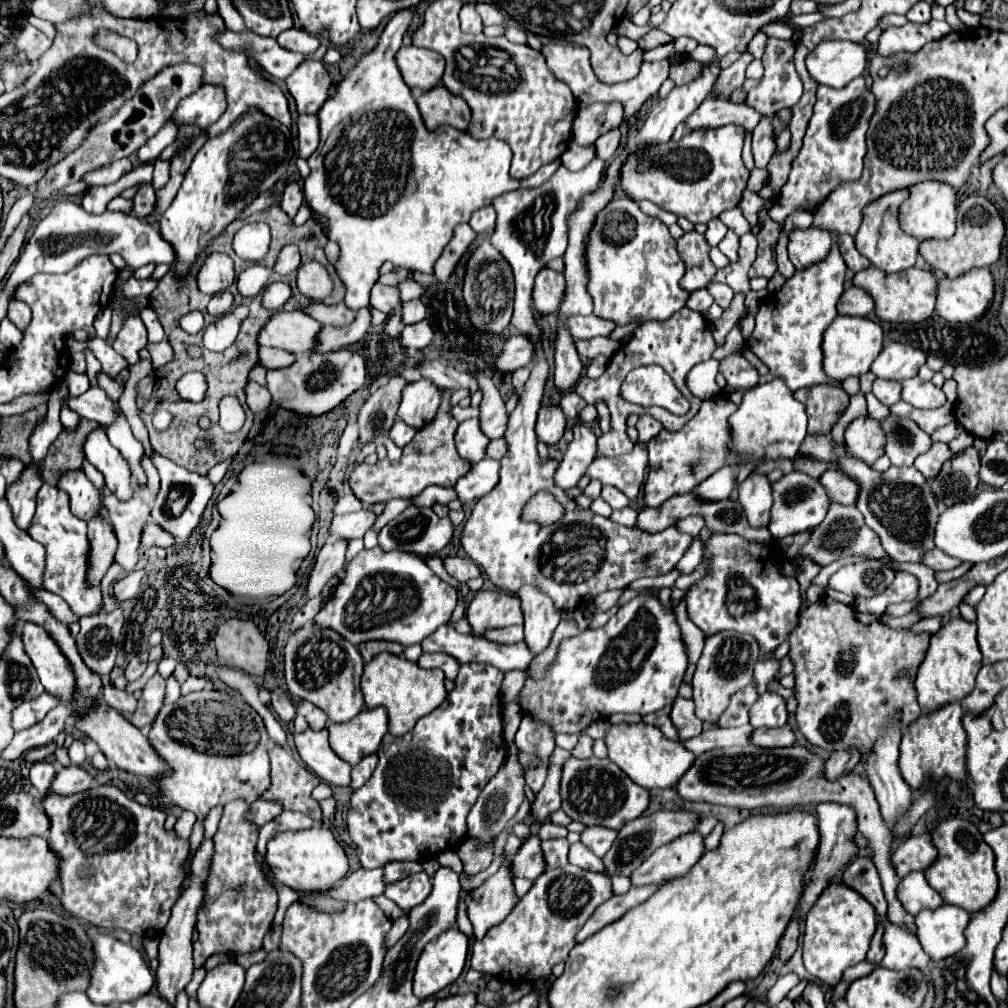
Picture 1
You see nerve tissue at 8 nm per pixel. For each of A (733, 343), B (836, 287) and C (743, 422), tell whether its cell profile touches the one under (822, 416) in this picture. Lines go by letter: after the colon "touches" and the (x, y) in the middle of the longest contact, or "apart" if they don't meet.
A: apart
B: touches (819, 384)
C: touches (805, 409)

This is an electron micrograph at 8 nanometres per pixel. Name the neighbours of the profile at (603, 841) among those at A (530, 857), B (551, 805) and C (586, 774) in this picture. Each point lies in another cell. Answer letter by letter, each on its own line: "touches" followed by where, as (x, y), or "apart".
A: apart
B: apart
C: touches (603, 826)

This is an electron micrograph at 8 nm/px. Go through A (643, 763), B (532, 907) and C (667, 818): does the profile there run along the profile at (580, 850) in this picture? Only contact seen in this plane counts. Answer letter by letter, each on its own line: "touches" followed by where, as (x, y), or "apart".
A: apart
B: touches (585, 868)
C: touches (603, 864)

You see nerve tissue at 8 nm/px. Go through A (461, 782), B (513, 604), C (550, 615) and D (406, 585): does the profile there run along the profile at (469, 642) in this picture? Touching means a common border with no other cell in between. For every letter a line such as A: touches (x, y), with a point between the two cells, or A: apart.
A: touches (484, 662)
B: touches (476, 635)
C: touches (528, 648)
D: touches (434, 631)

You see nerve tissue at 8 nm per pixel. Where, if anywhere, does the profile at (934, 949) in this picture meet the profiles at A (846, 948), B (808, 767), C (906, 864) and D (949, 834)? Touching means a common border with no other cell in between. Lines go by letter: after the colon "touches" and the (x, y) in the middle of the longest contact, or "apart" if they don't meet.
A: apart
B: touches (914, 923)
C: apart
D: touches (958, 906)

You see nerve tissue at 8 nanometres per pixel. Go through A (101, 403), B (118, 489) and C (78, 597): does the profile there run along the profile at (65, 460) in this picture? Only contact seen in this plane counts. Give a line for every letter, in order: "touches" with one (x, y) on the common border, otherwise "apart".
A: touches (89, 419)
B: touches (85, 440)
C: touches (49, 483)

